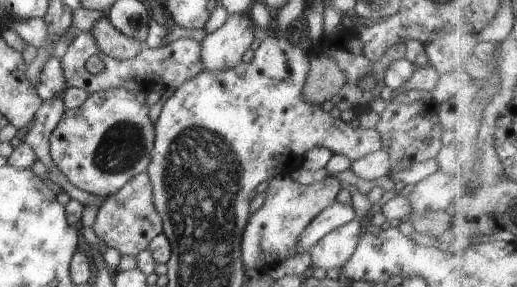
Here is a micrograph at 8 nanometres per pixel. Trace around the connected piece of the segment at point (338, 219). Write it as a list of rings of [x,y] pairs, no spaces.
[[[334,202],[327,206],[300,234],[300,240],[296,244],[296,250],[303,253],[310,251],[311,248],[329,232],[335,228],[350,222],[356,218],[356,211],[352,204]]]

